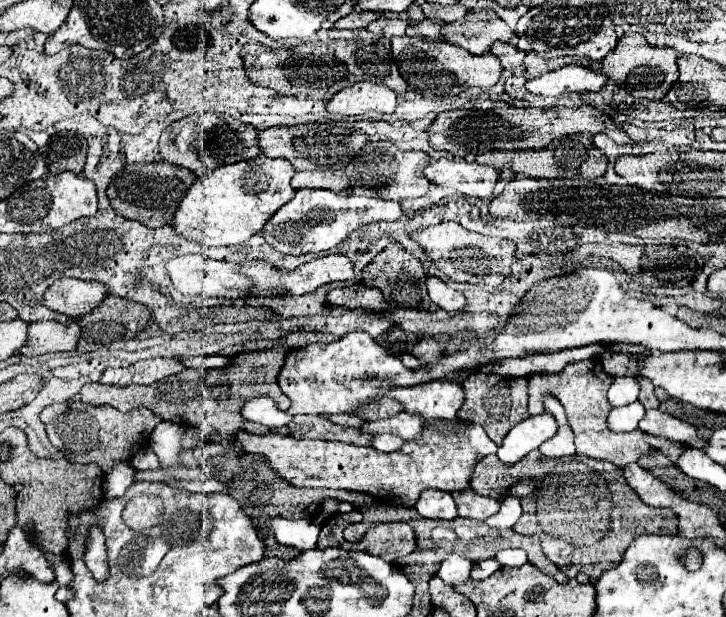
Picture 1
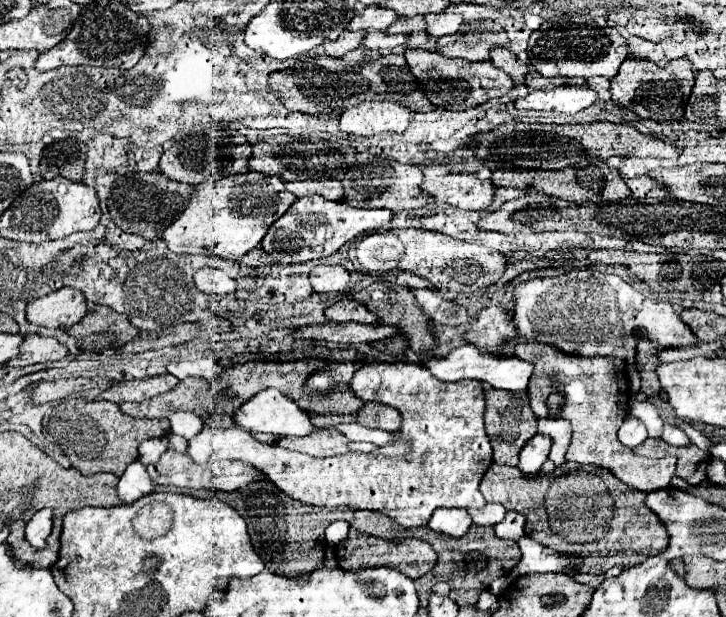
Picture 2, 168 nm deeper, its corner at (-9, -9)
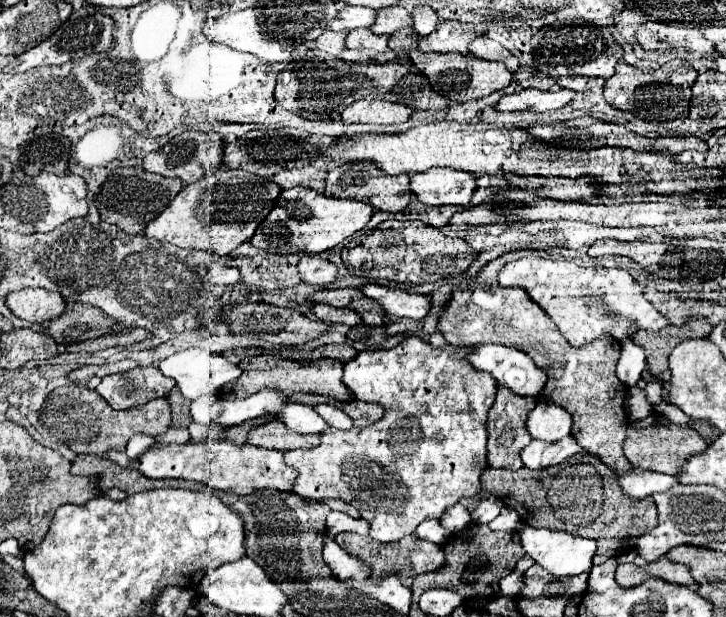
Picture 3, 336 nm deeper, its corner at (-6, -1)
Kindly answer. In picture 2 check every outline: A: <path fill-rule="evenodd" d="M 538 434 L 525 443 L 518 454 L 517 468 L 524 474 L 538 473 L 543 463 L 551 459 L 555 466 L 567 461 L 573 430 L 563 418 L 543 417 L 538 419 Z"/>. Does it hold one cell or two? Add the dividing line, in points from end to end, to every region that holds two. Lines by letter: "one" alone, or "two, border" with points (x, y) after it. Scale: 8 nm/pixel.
A: two, border (538, 433), (545, 433), (551, 439), (552, 444), (547, 454), (548, 457)

